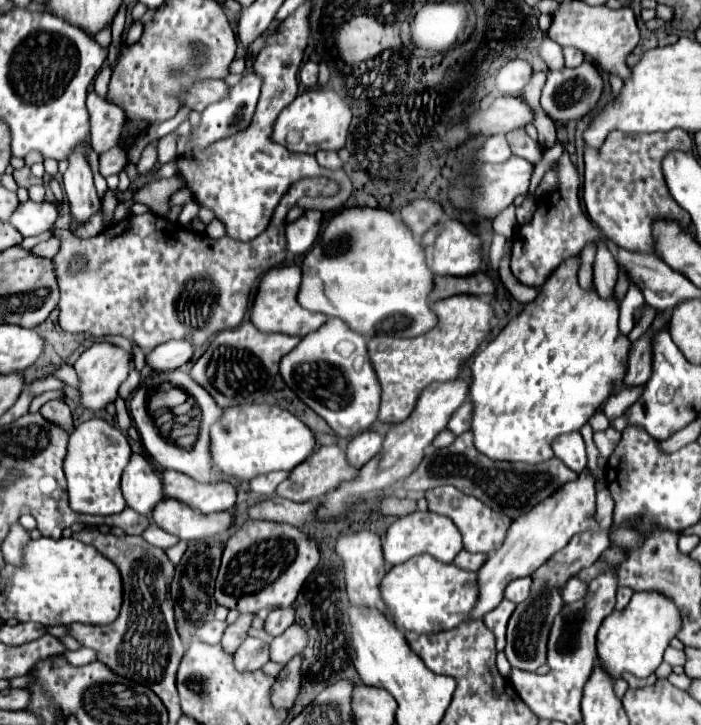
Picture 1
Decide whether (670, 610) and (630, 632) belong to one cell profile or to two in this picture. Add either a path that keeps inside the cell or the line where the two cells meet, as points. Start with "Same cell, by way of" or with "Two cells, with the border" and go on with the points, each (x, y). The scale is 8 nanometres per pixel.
Same cell, by way of (650, 625)

